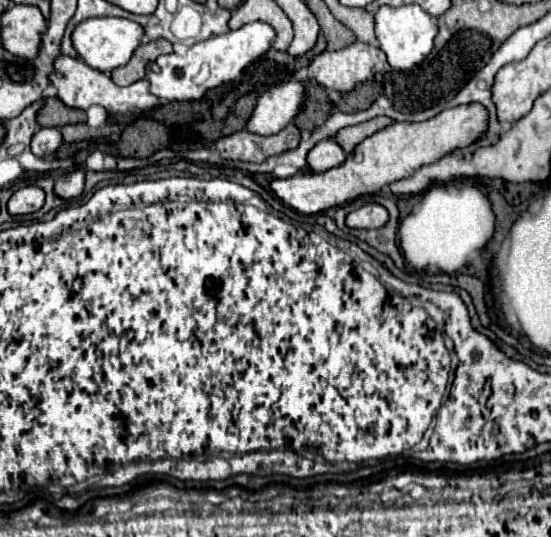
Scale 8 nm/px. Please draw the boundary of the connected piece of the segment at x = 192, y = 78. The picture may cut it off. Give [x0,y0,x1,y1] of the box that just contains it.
[146,22,274,105]

